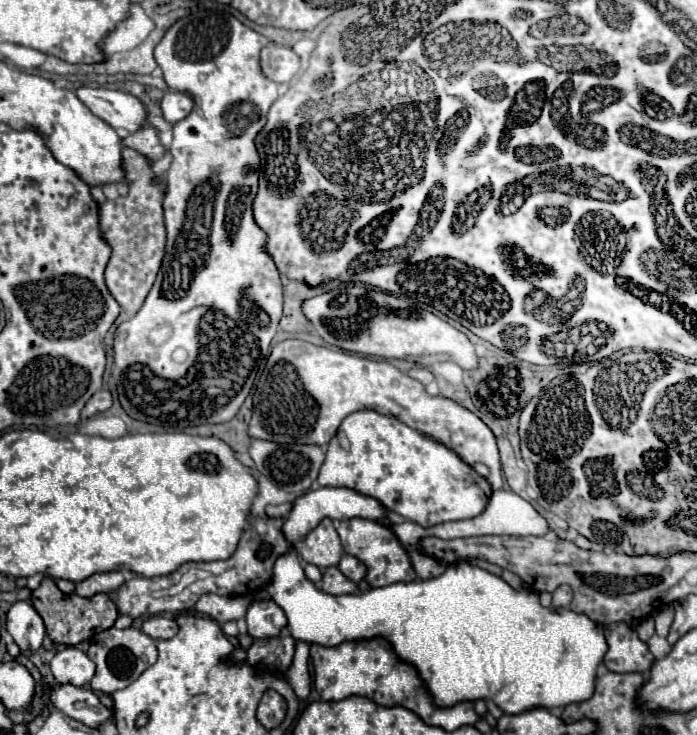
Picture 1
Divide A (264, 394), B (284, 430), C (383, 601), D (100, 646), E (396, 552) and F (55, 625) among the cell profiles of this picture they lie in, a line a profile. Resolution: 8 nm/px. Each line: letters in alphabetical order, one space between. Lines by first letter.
A B
C
D
E
F

